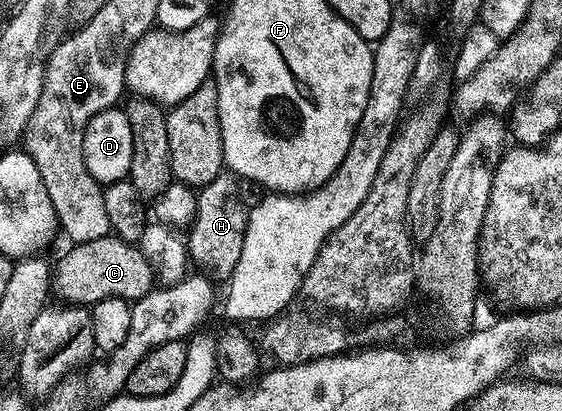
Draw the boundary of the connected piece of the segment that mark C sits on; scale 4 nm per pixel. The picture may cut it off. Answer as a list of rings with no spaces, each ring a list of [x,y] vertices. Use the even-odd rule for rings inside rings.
[[[108,236],[70,248],[72,250],[53,266],[53,290],[63,297],[60,299],[64,303],[90,308],[106,298],[134,300],[148,294],[156,285],[155,272],[138,245]]]

